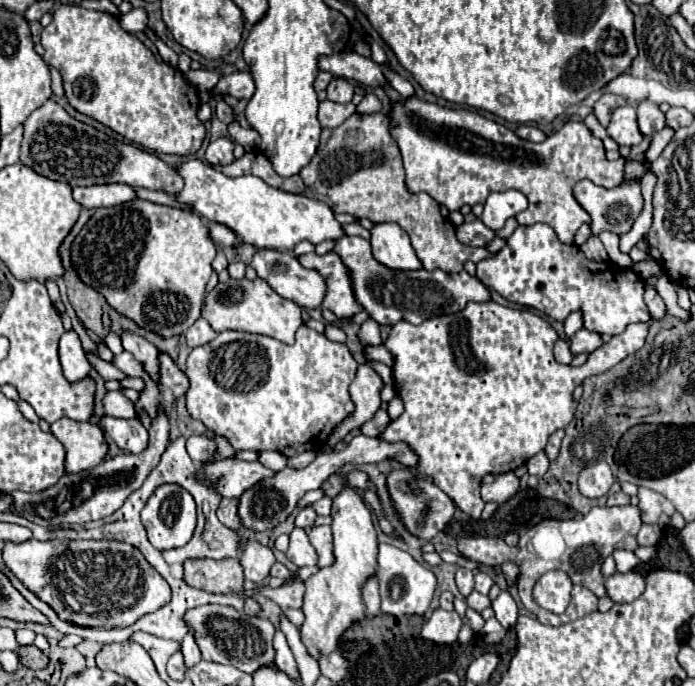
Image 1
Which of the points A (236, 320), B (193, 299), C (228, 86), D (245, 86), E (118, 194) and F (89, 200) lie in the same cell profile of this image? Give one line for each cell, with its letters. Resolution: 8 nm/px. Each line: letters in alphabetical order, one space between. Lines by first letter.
A
B
C D
E F

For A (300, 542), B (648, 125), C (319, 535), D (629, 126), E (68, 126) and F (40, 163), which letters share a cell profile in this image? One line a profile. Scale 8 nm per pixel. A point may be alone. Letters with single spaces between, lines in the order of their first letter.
A
B
C
D
E F

